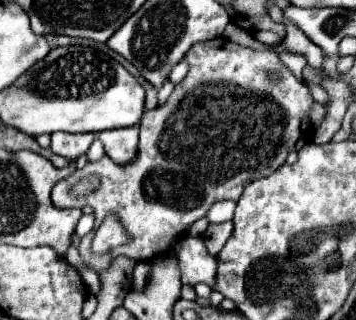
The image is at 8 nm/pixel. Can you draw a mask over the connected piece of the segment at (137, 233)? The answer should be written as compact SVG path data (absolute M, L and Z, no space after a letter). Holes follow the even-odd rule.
M219 37L219 39L195 43L185 57L191 65L187 77L179 85L175 85L173 93L163 105L157 105L153 111L147 111L139 123L141 135L139 135L137 157L127 165L119 165L105 155L99 161L87 163L81 171L75 171L71 177L57 183L51 193L53 203L59 207L85 207L85 205L93 207L95 227L79 243L79 255L83 263L93 271L99 271L99 273L105 271L111 265L111 261L119 255L125 255L137 261L151 261L159 257L159 253L169 253L173 247L173 241L185 235L197 219L205 217L205 213L209 211L213 203L225 201L225 199L237 201L247 183L271 175L285 163L291 151L297 151L301 149L303 143L311 141L311 133L313 133L311 123L309 123L309 131L305 131L303 119L311 115L315 99L309 87L303 81L299 81L279 61L277 53L273 53L271 49L255 51L251 47L231 45L231 41L227 41L225 37ZM271 75L277 75L277 83L271 83L269 79ZM91 175L99 177L97 193L73 197L71 189L79 181ZM109 213L119 215L121 223L125 225L133 241L129 245L113 249L107 257L89 255L93 235Z

